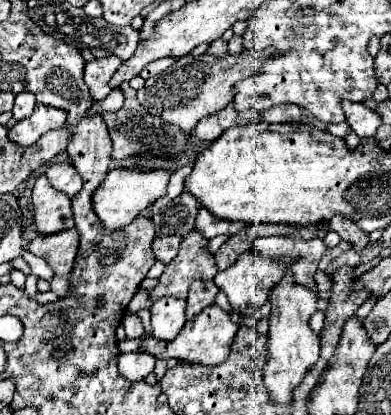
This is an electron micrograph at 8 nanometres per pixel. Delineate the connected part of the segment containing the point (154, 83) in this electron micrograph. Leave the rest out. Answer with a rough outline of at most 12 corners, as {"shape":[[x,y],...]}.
{"shape":[[274,50],[178,58],[146,80],[148,114],[192,134]]}

